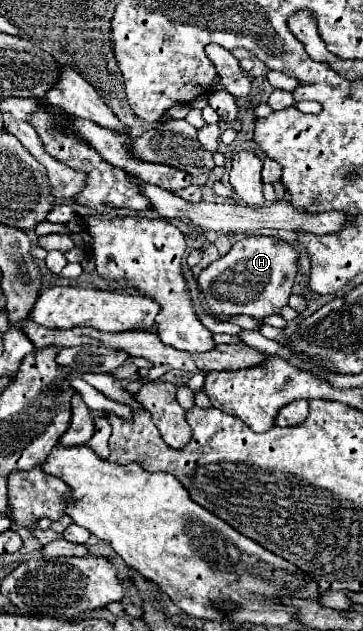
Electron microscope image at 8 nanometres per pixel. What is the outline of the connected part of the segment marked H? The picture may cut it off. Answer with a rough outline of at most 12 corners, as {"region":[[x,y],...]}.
{"region":[[251,236],[201,270],[215,316],[287,306],[297,252]]}

